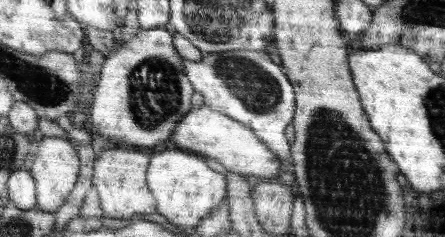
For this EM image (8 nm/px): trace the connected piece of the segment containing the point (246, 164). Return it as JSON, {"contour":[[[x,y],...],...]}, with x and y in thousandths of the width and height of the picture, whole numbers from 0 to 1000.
{"contour":[[[463,443],[422,468],[380,599],[391,599],[400,624],[440,637],[440,650],[461,654],[463,667],[485,667],[512,722],[548,743],[569,738],[584,759],[620,759],[634,700],[629,662],[575,574],[573,544]]]}

